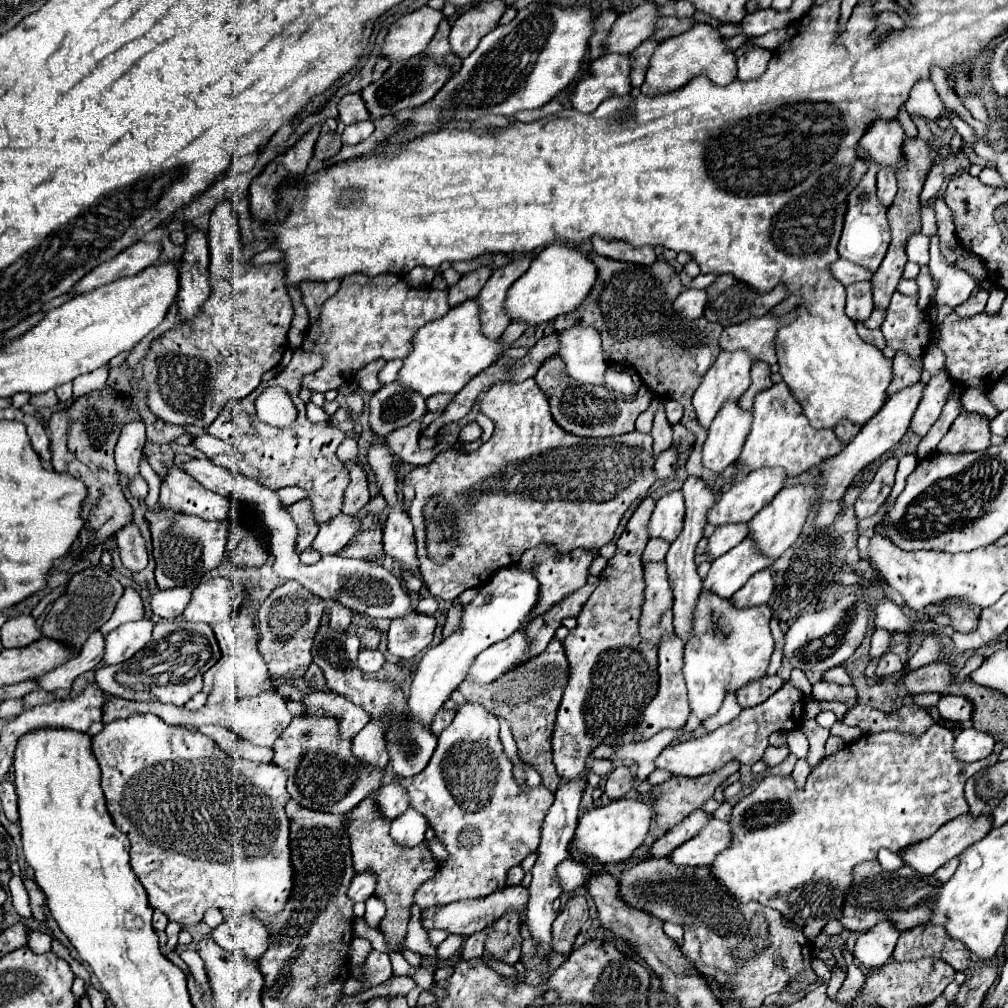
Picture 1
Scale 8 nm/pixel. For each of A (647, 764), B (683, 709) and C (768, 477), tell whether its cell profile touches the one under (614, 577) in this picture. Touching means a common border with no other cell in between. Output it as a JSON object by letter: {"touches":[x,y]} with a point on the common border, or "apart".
{"A":{"touches":[597,746]},"B":{"touches":[657,686]},"C":"apart"}

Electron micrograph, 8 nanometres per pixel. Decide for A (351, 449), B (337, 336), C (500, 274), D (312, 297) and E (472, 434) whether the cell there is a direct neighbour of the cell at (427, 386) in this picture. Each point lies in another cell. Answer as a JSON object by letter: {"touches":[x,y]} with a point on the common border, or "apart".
{"A":"apart","B":{"touches":[421,327]},"C":{"touches":[481,322]},"D":"apart","E":"apart"}

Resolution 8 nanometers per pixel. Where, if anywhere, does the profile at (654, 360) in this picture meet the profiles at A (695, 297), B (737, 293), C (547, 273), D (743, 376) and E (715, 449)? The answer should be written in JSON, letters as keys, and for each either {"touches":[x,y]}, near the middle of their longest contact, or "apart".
{"A":{"touches":[679,314]},"B":{"touches":[713,321]},"C":{"touches":[589,292]},"D":{"touches":[695,391]},"E":{"touches":[709,467]}}

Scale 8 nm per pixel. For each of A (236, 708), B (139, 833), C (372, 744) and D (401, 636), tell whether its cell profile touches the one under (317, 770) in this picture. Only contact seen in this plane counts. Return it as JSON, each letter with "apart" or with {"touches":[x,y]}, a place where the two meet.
{"A":{"touches":[281,732]},"B":{"touches":[287,776]},"C":{"touches":[363,760]},"D":"apart"}

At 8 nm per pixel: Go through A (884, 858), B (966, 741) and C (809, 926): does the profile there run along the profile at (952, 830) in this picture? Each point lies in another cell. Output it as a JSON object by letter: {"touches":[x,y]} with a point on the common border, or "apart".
{"A":{"touches":[901,858]},"B":"apart","C":{"touches":[933,833]}}

